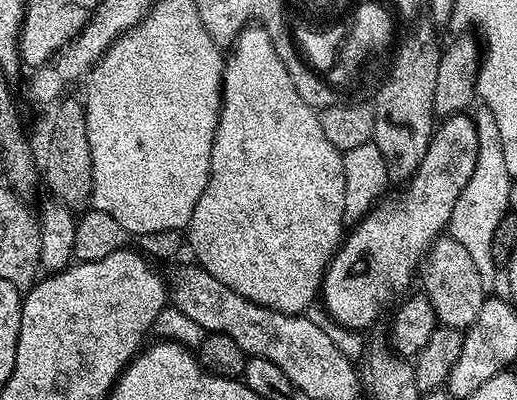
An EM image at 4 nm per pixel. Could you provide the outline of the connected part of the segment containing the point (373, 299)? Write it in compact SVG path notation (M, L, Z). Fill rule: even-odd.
M467 113L446 116L436 126L421 165L404 186L408 187L400 195L388 194L380 199L368 215L358 220L327 266L321 303L323 299L328 313L341 326L355 331L373 326L379 314L396 302L395 295L404 294L403 287L410 285L414 275L416 278L427 250L448 230L453 205L457 205L457 197L461 197L461 189L473 177L476 166L474 118Z

